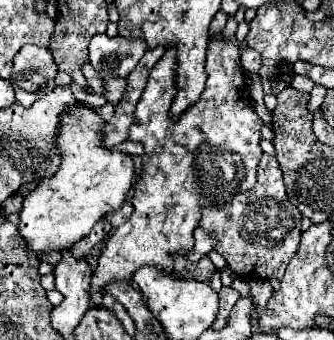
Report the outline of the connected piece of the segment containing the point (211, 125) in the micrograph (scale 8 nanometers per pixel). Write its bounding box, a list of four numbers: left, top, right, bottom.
[91,34,261,304]

